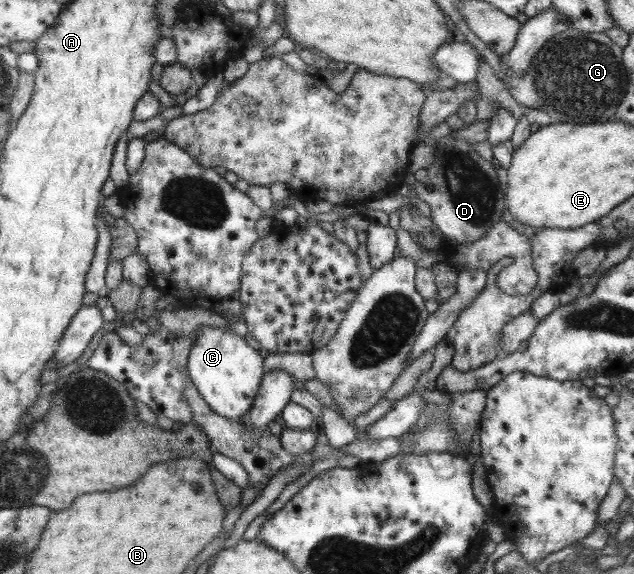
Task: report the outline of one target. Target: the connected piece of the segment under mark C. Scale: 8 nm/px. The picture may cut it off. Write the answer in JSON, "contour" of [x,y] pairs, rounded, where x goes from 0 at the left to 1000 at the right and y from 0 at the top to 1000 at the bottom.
{"contour":[[[320,566],[300,603],[293,652],[339,721],[379,735],[407,685],[415,641],[412,620],[393,606],[380,585],[371,585],[361,573]]]}

